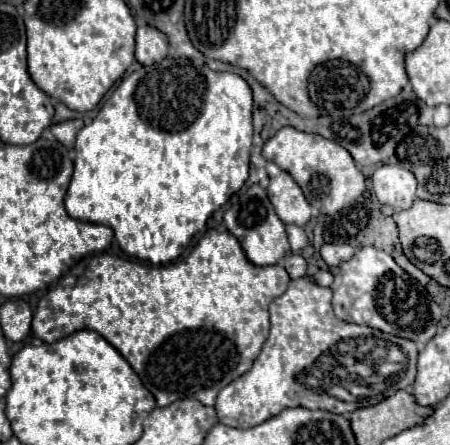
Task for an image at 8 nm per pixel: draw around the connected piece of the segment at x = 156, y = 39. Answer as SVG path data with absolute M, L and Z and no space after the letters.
M141 26L137 28L137 46L135 46L135 58L143 66L157 64L167 56L167 36L163 32L157 32L157 28Z

